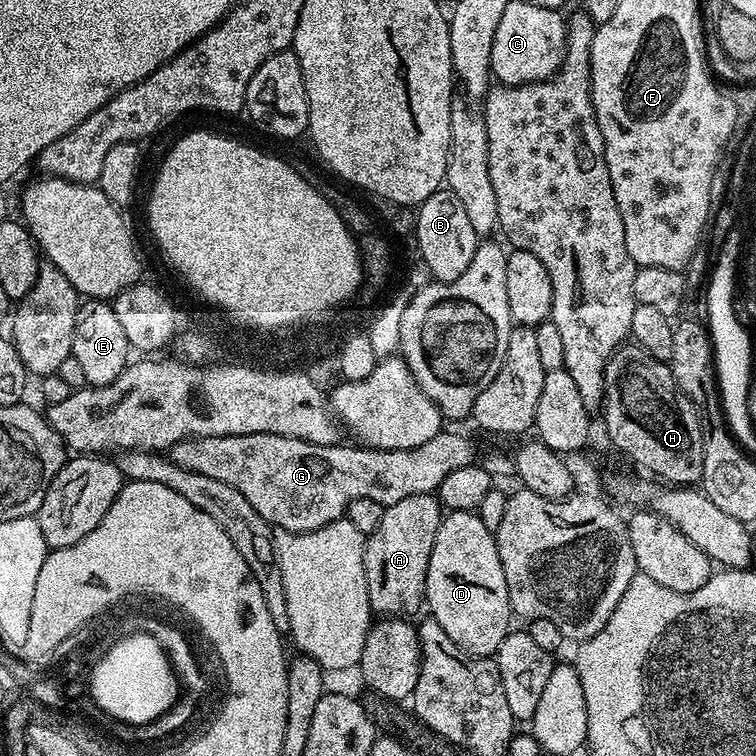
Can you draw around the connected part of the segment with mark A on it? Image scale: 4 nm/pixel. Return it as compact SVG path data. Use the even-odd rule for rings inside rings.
M430 492L414 494L385 507L378 530L371 532L364 541L362 554L370 606L377 617L412 618L422 608L430 550L434 550L434 538L438 538L438 526L445 515L439 499Z

